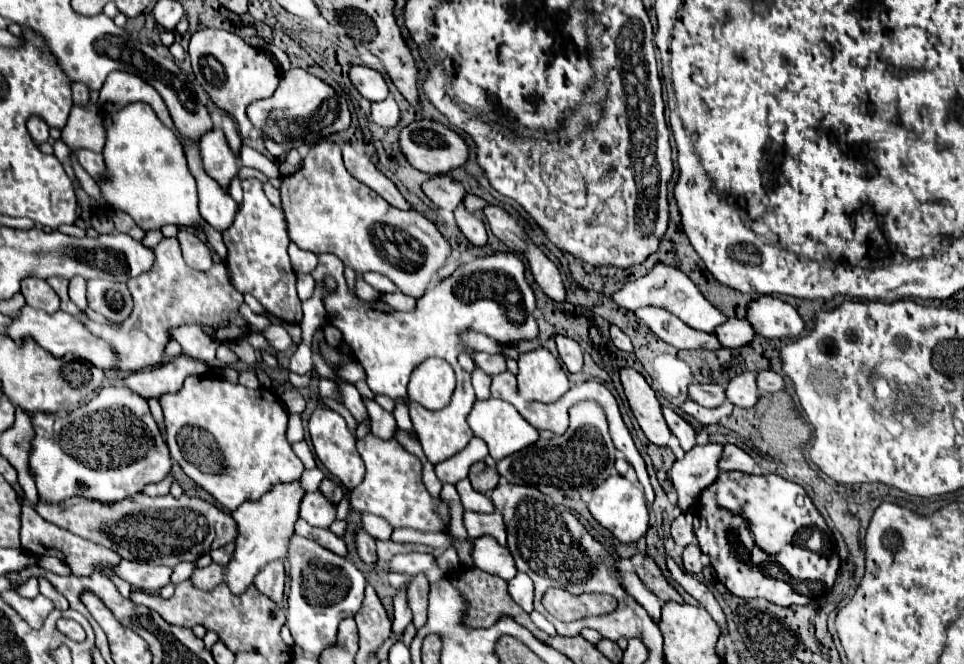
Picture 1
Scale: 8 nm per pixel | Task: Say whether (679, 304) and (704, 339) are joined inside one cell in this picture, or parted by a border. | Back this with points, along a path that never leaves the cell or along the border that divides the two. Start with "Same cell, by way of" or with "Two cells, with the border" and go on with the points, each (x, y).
Two cells, with the border (634, 311), (644, 306), (659, 306), (673, 312), (680, 320), (692, 325), (692, 328), (715, 333)

